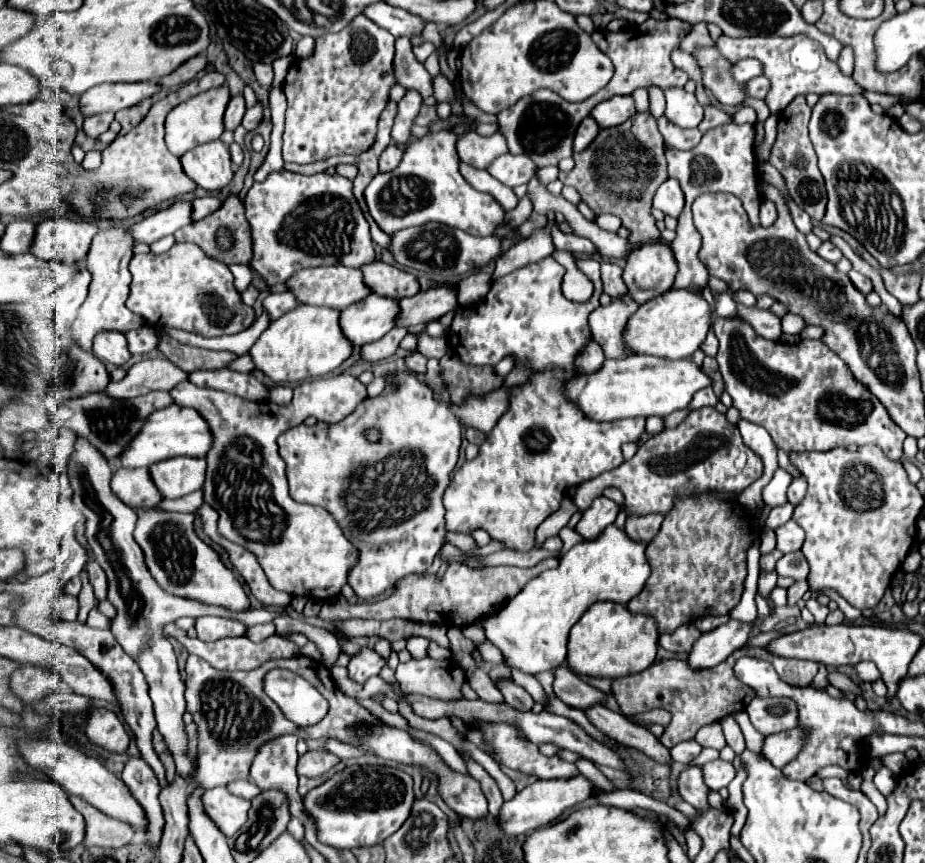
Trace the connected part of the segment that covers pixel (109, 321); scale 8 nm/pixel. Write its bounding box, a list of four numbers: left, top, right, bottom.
[70,228,144,350]

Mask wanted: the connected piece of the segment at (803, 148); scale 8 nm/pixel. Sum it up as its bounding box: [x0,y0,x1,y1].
[770,96,826,222]

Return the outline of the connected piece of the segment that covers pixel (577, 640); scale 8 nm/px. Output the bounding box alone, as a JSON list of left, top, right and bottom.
[566,602,658,678]

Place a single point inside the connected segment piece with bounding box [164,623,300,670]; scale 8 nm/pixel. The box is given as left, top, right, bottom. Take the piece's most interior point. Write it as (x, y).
(238, 653)

